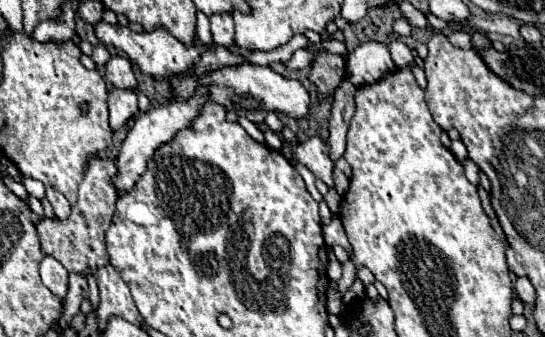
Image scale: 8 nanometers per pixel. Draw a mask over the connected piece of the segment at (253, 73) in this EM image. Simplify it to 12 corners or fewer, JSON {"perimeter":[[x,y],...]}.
{"perimeter":[[227,66],[173,76],[187,100],[199,84],[227,110],[263,122],[309,114],[309,90],[269,66]]}

